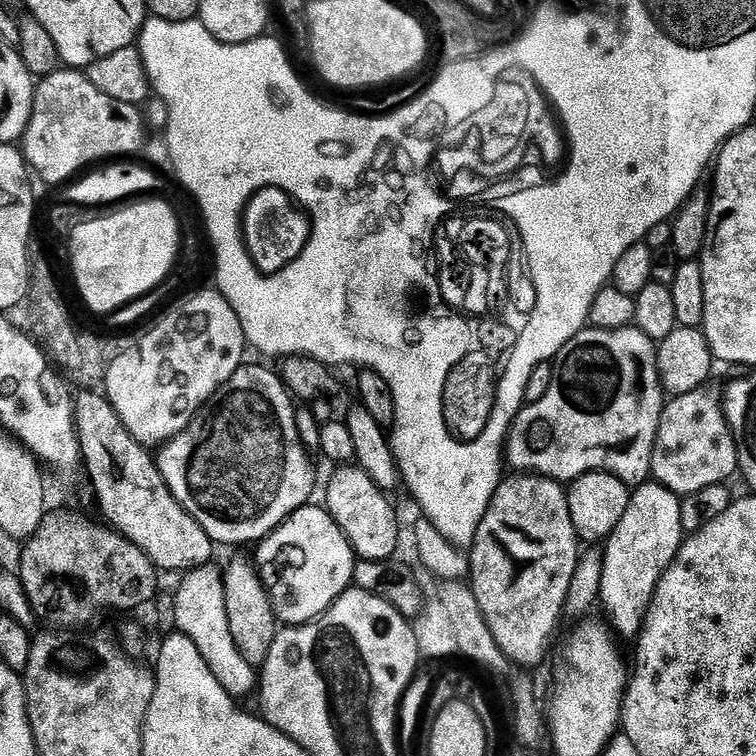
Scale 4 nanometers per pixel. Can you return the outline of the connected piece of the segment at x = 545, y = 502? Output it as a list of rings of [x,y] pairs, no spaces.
[[[512,474],[505,475],[496,488],[494,498],[482,518],[482,522],[476,531],[476,537],[470,549],[470,576],[476,581],[470,584],[471,592],[477,599],[478,606],[484,615],[485,622],[493,634],[495,642],[508,657],[513,665],[516,664],[536,664],[544,656],[544,647],[548,644],[548,639],[556,632],[556,623],[565,611],[564,603],[567,598],[567,590],[570,587],[570,580],[574,575],[575,566],[578,564],[582,551],[581,541],[576,538],[574,522],[570,522],[570,506],[568,505],[568,493],[565,485],[558,480],[551,480],[549,476],[538,476],[535,474]]]

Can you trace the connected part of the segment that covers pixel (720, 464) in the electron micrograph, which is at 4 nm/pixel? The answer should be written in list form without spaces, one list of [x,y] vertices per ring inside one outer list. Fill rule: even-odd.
[[[709,382],[665,403],[652,455],[652,471],[659,483],[667,484],[681,498],[706,490],[708,484],[725,483],[733,475],[735,454],[736,443],[724,417],[721,385]]]

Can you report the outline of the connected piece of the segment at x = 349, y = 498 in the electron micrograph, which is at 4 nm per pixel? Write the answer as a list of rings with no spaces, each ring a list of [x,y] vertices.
[[[340,466],[328,480],[328,501],[326,507],[334,522],[344,533],[350,543],[352,551],[362,560],[391,560],[395,557],[398,546],[398,518],[396,505],[390,499],[389,493],[383,492],[370,478],[370,474],[363,472],[359,466]]]

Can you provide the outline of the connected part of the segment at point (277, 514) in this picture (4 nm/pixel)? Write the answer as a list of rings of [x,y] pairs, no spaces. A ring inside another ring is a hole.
[[[245,363],[230,378],[230,382],[226,382],[223,388],[212,397],[210,407],[207,409],[203,419],[197,418],[192,421],[192,425],[185,432],[178,433],[175,438],[169,440],[167,444],[159,449],[158,455],[155,457],[157,466],[160,468],[162,478],[168,483],[168,489],[174,494],[174,498],[188,511],[198,522],[198,526],[202,526],[202,530],[206,530],[206,534],[217,545],[233,545],[252,544],[268,536],[279,524],[283,524],[288,517],[297,512],[299,508],[305,507],[309,503],[308,500],[312,496],[312,491],[316,488],[316,472],[312,469],[312,464],[308,461],[310,456],[309,449],[304,447],[300,440],[300,431],[296,425],[298,419],[297,409],[292,409],[294,405],[293,397],[284,386],[284,381],[280,379],[275,371],[272,372],[268,368],[263,368],[260,364]]]

